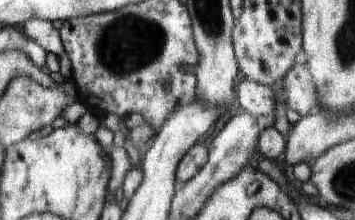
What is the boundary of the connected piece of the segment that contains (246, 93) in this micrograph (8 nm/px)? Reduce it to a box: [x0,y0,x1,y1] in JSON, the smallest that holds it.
[236,78,275,116]

